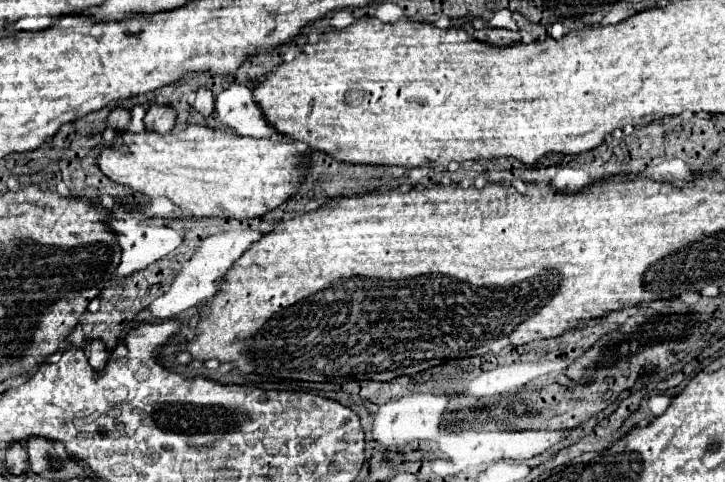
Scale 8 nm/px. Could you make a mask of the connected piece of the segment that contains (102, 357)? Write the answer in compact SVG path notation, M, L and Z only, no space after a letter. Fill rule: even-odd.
M94 339L90 341L90 353L88 353L88 361L92 365L106 365L106 361L112 357L112 351L100 341L100 339Z

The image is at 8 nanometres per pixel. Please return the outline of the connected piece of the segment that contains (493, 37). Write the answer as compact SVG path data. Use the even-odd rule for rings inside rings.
M484 27L472 33L474 39L478 41L486 41L490 45L510 45L520 41L520 33L518 31L510 31L510 29L496 29L496 27Z

